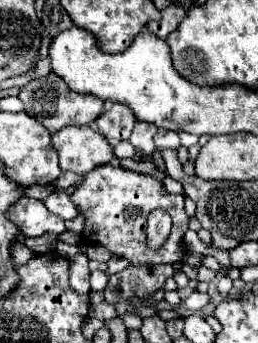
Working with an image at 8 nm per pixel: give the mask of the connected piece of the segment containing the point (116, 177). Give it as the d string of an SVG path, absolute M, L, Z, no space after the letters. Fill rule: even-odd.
M100 165L80 181L78 189L72 193L70 199L86 219L82 231L86 243L98 243L106 247L112 255L124 257L134 265L176 263L182 261L182 257L186 255L182 235L188 231L190 217L184 211L184 197L164 193L162 181L154 179L152 175L142 175L112 165ZM152 209L164 209L172 217L170 237L158 251L146 247L146 217Z

